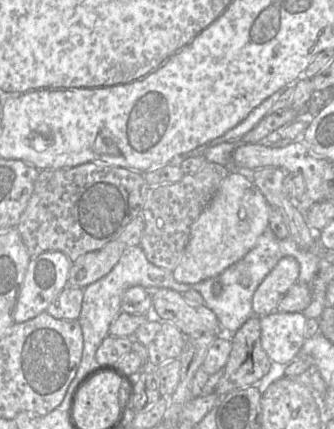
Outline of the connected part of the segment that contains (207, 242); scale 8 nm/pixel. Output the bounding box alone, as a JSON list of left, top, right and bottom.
[172,172,271,284]

